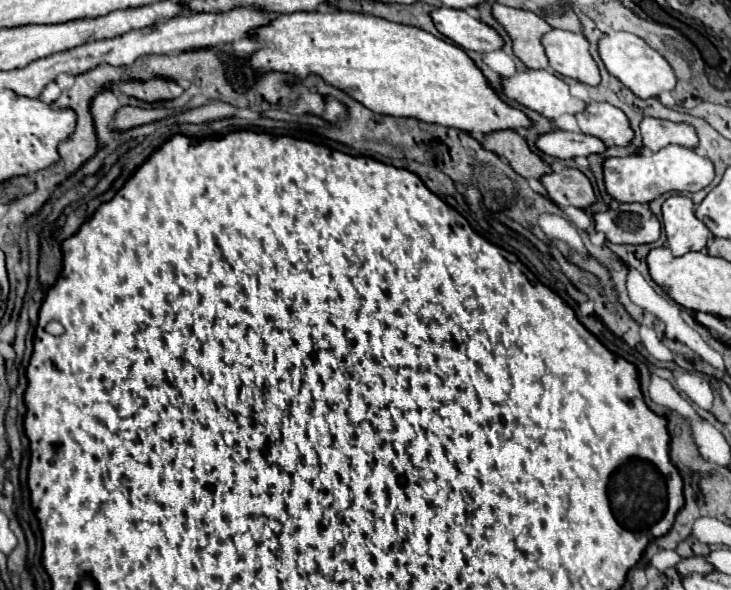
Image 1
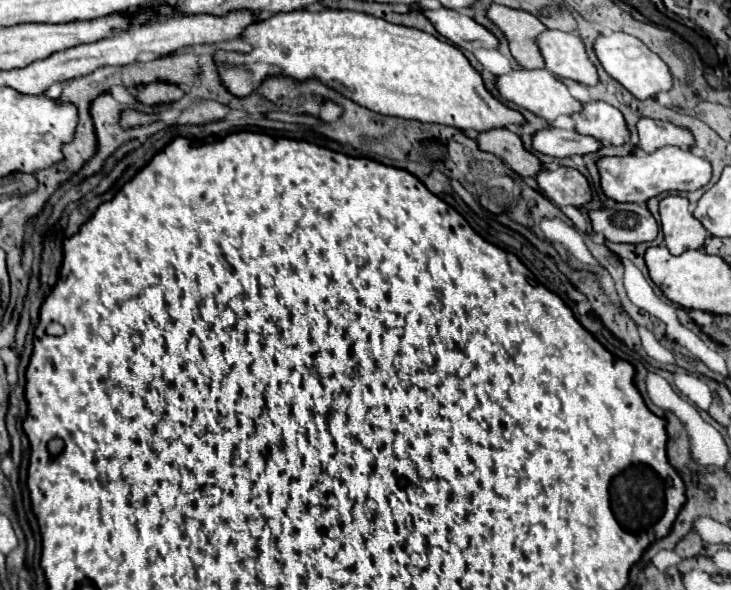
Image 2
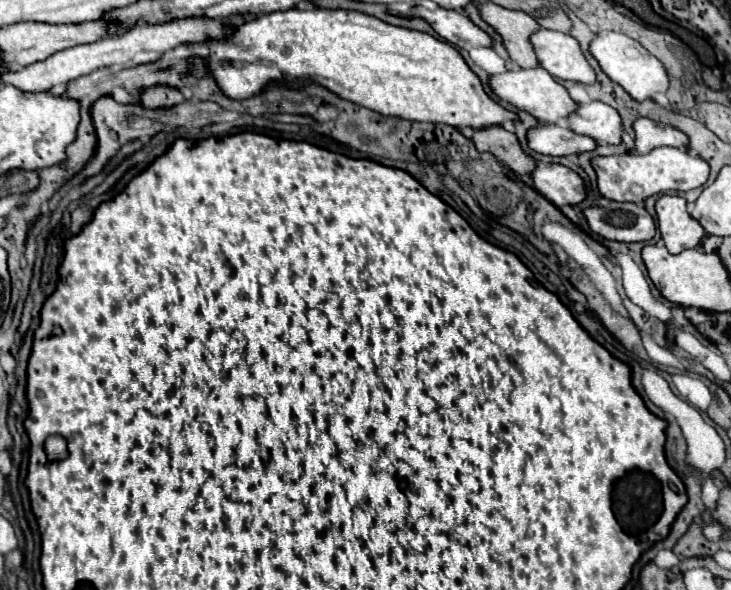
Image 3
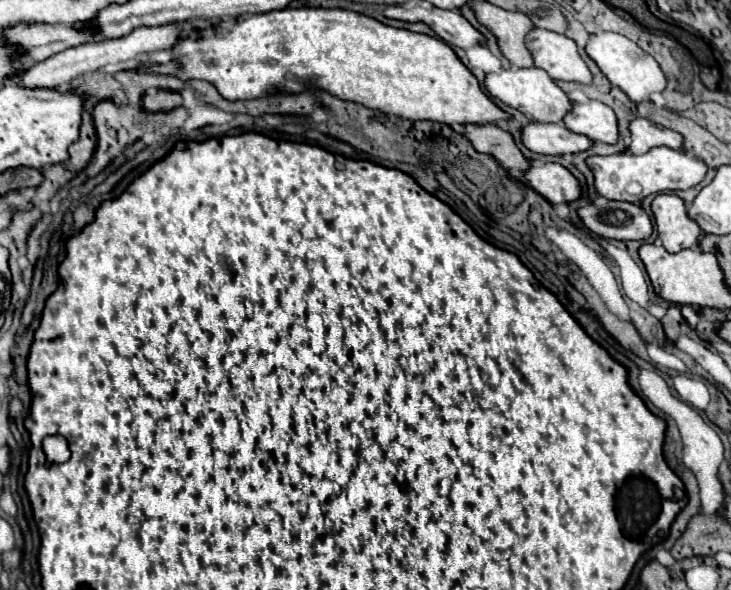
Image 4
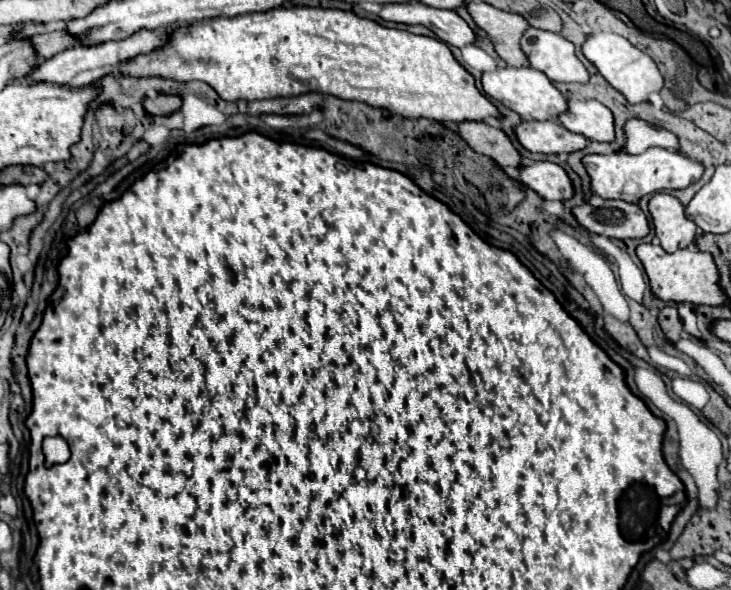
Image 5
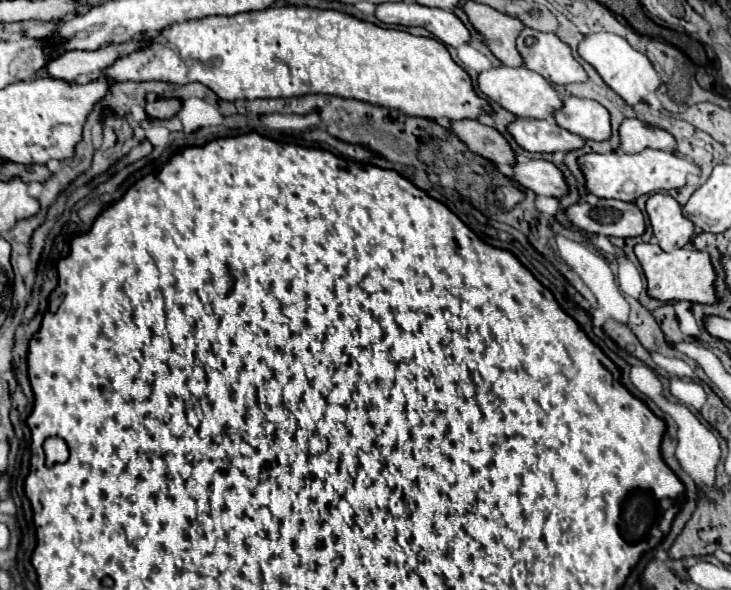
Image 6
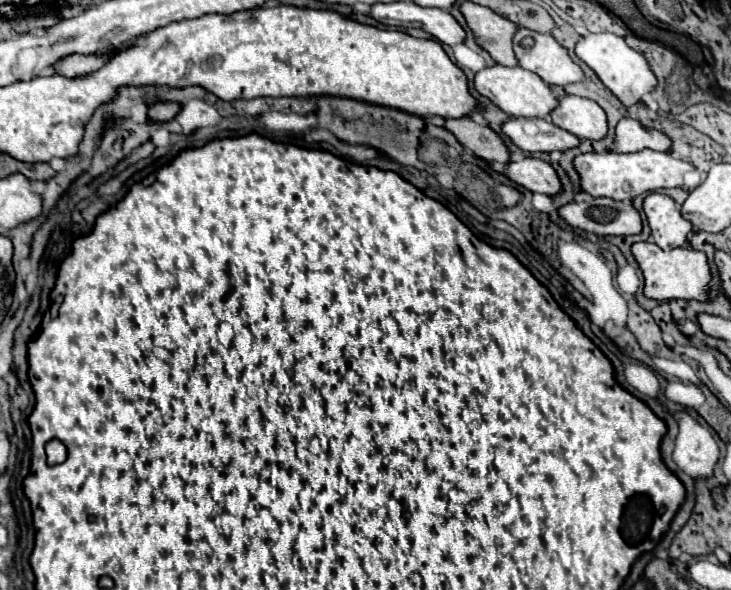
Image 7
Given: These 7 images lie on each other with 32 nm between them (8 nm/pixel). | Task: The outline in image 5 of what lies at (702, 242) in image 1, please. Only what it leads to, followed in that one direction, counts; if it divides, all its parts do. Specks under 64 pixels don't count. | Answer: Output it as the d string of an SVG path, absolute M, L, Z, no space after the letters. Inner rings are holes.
M654 194L648 202L652 226L666 252L688 248L696 240L696 224L686 218L684 206L670 194Z

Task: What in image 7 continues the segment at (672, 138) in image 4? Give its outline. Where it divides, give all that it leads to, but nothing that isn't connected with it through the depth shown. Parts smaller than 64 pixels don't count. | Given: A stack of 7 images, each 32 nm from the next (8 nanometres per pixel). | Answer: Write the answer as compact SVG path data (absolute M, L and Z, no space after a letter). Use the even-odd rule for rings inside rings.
M622 118L616 124L614 132L614 144L616 152L640 152L644 148L658 150L658 152L668 152L670 150L670 140L658 130L644 128L638 120L632 118Z

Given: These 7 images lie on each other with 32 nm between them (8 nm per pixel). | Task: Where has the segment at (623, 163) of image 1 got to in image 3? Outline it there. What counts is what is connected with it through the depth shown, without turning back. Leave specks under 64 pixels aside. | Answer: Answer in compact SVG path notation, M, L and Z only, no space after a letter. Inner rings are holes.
M654 148L648 154L626 152L620 156L594 156L592 166L598 178L598 190L604 198L616 202L634 202L642 204L652 194L692 190L702 186L708 180L708 164L700 160L700 156L690 154L680 148Z

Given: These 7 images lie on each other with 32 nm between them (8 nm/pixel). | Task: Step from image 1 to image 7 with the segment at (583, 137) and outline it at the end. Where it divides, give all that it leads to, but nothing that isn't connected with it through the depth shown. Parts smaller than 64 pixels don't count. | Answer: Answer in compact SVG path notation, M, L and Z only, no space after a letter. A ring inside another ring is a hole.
M508 118L502 132L524 152L554 152L578 146L578 138L544 118Z

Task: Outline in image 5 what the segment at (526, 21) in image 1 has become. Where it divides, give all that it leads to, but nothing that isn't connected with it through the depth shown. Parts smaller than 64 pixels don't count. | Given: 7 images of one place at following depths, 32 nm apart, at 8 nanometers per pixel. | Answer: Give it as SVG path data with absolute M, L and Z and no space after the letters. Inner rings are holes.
M468 2L466 8L476 26L490 36L496 54L508 66L528 66L528 60L524 60L524 52L520 52L518 44L524 28L528 28L528 22L522 16L516 16L512 12L502 12L484 2L476 4Z

